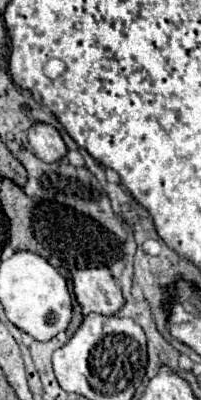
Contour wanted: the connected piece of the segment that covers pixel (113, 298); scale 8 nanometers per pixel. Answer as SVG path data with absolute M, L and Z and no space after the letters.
M109 267L75 269L73 291L83 309L83 315L115 315L125 305L123 289L113 279Z

